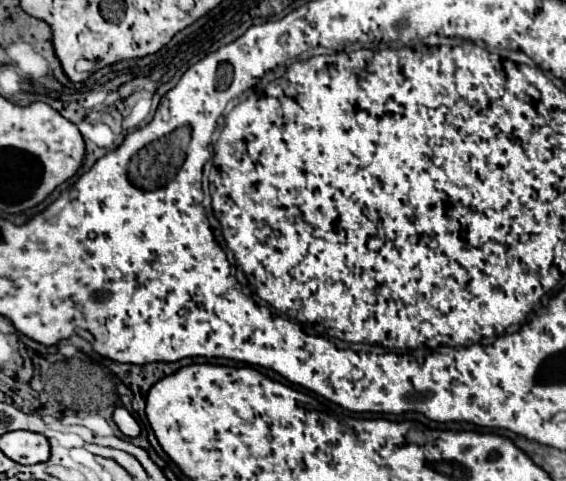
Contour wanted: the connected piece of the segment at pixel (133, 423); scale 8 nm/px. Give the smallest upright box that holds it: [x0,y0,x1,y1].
[114,407,140,437]

